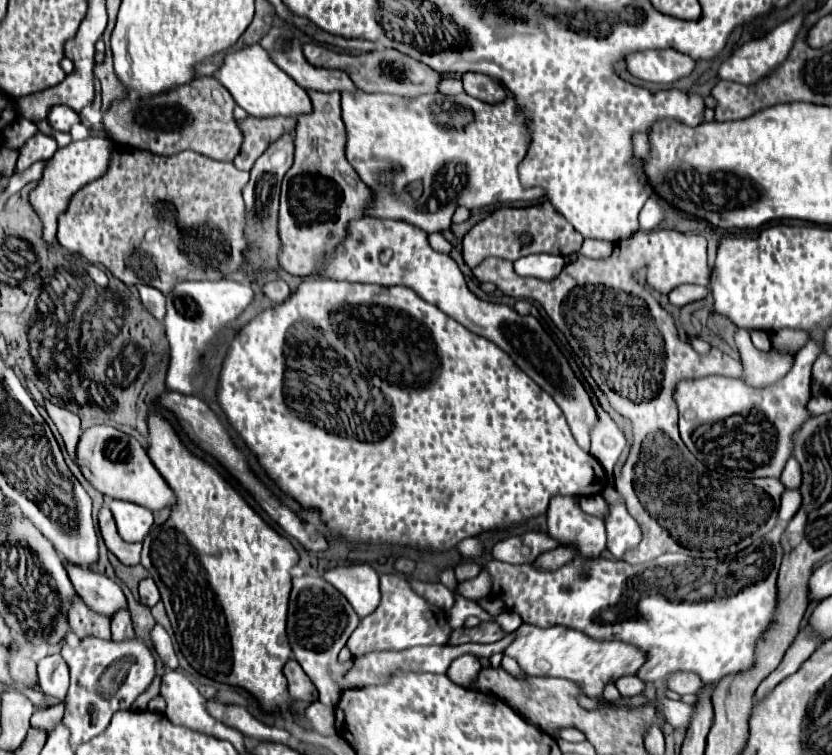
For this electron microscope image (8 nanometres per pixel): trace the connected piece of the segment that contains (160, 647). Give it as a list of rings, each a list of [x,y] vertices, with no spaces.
[[[155,625],[149,631],[149,641],[151,641],[155,655],[165,663],[165,667],[177,669],[179,652],[175,650],[173,637],[161,625]]]

